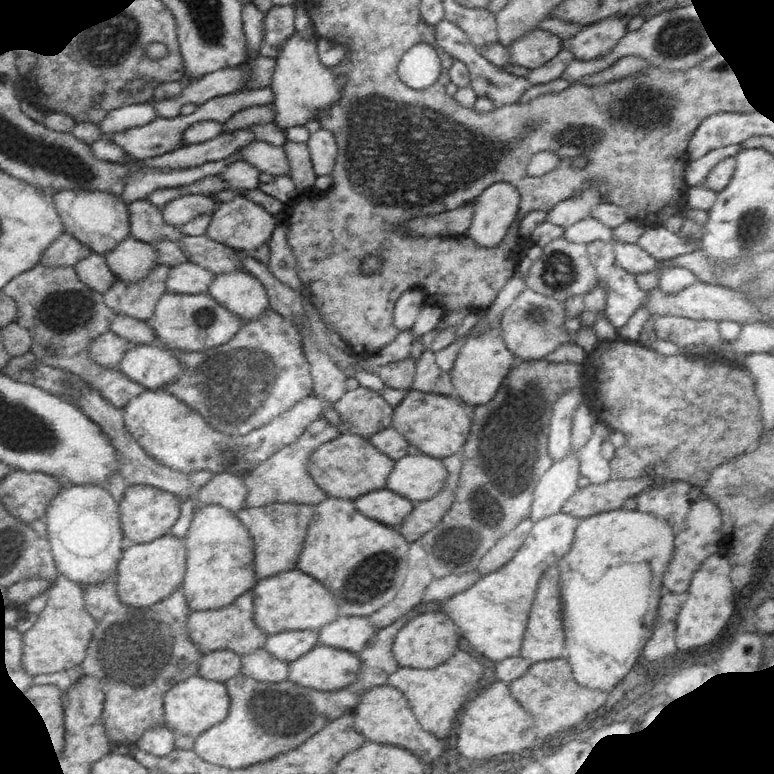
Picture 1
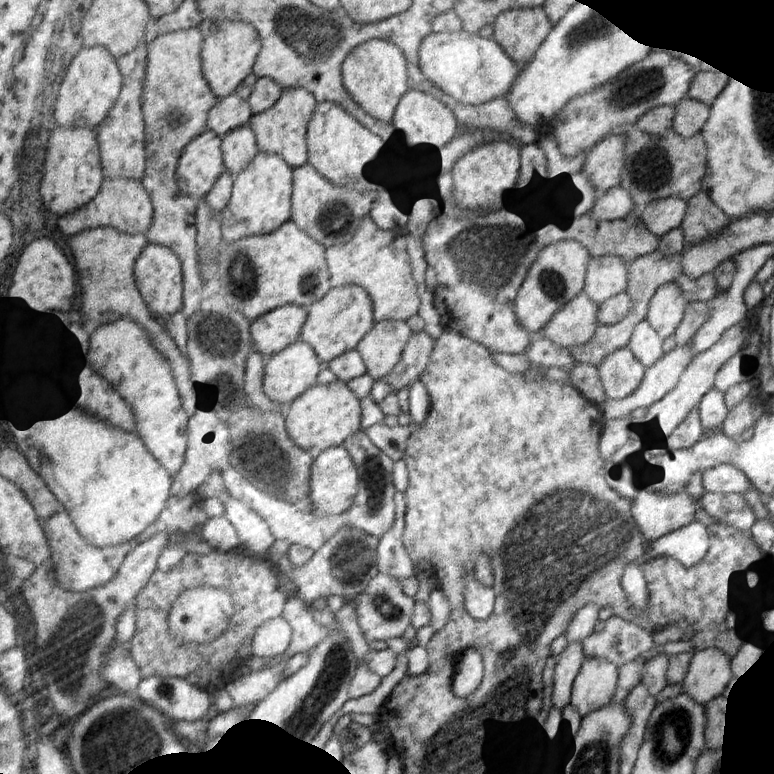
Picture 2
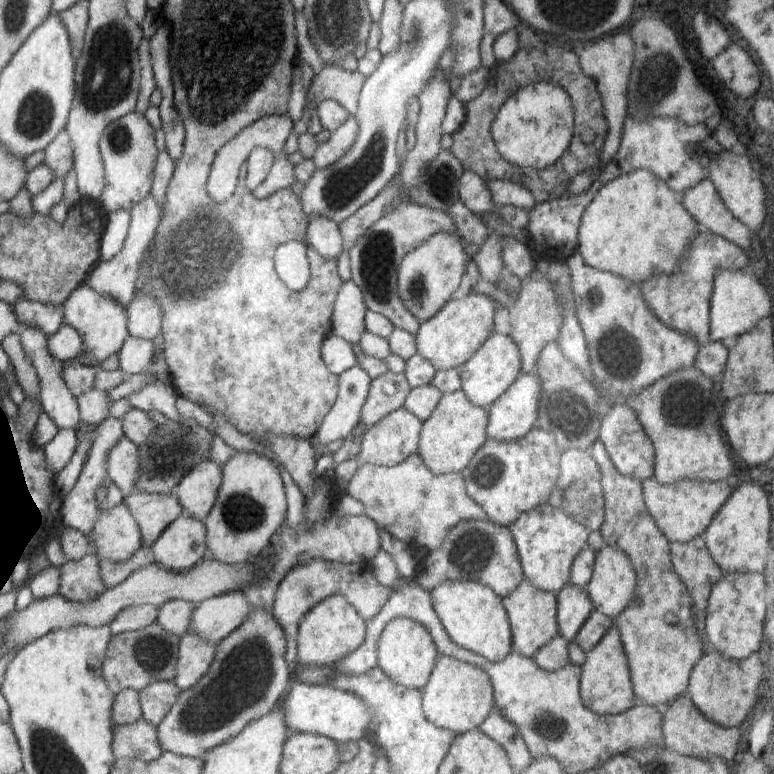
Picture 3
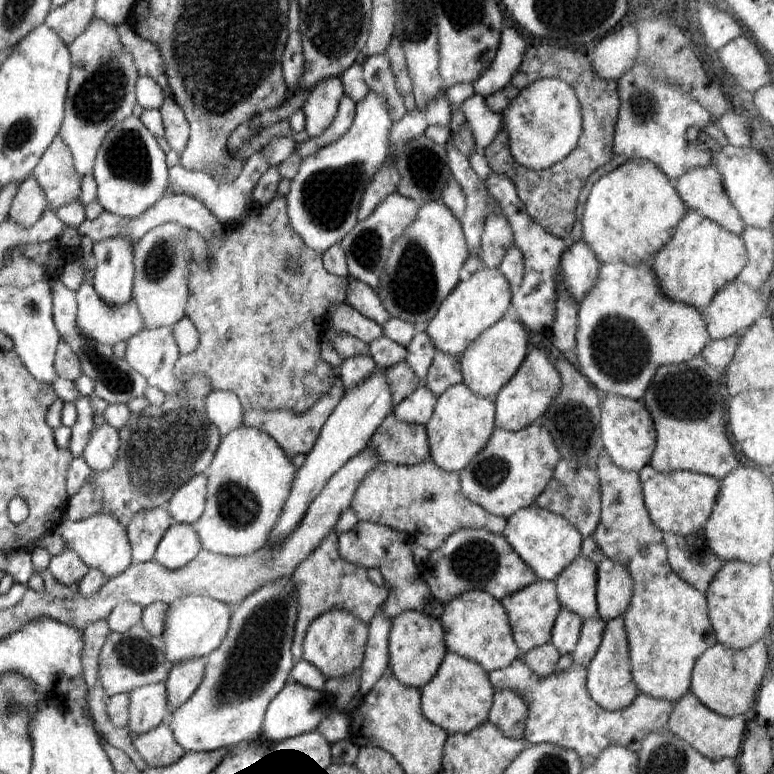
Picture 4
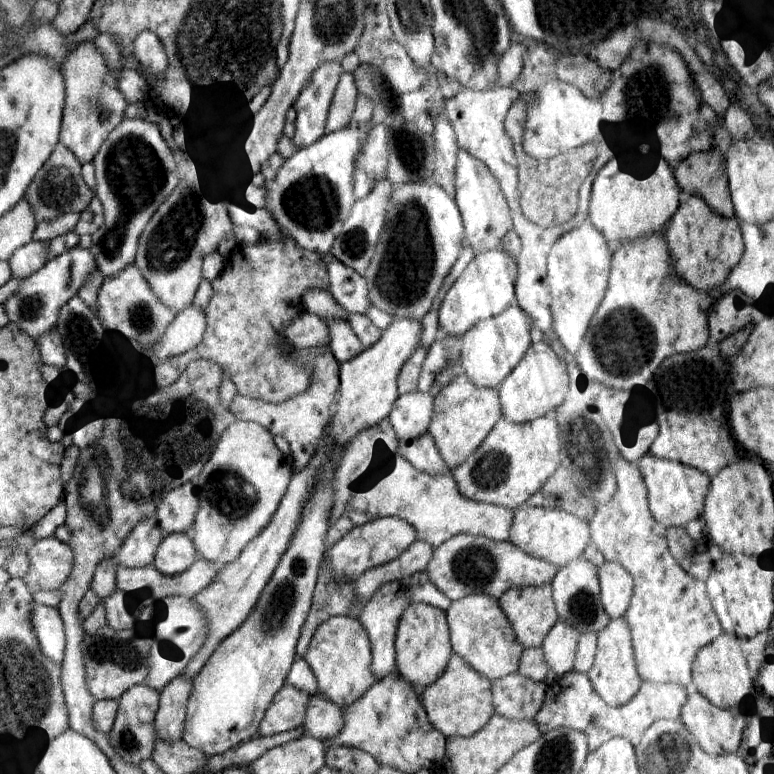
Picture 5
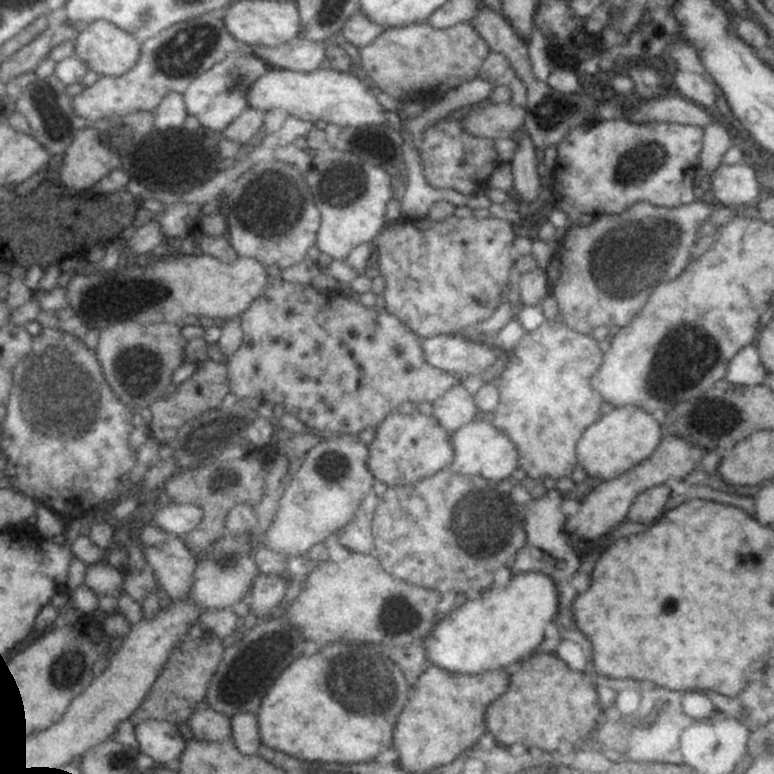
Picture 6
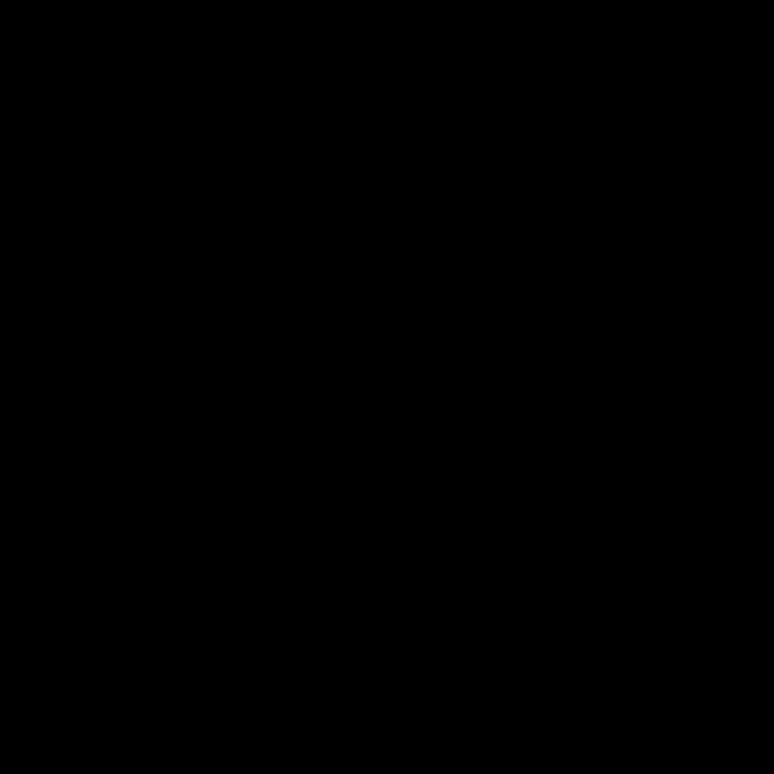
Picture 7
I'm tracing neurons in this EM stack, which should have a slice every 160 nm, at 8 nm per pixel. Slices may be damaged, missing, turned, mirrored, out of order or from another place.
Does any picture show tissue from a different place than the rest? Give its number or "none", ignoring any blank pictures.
6

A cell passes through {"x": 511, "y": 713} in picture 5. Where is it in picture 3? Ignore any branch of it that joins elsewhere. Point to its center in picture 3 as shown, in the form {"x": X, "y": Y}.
{"x": 495, "y": 726}

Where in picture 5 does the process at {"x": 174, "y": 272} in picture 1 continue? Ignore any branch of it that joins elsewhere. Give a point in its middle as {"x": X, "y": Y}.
{"x": 175, "y": 554}

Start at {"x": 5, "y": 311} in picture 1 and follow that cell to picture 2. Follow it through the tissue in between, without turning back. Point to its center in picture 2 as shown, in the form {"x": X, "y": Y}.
{"x": 689, "y": 115}

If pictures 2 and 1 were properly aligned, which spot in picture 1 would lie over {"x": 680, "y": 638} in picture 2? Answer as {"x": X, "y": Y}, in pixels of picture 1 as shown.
{"x": 424, "y": 3}

